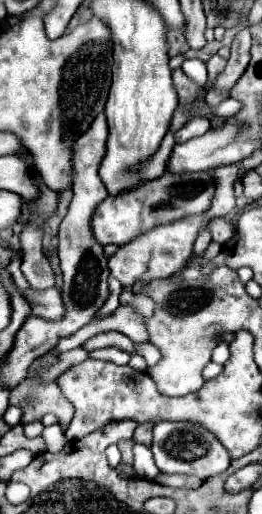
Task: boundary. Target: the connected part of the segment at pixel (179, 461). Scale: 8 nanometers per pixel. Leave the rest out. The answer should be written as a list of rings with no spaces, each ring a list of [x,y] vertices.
[[[159,422],[155,424],[155,442],[153,442],[153,458],[161,472],[165,474],[193,474],[201,480],[207,480],[215,474],[225,472],[231,458],[227,448],[211,436],[203,426],[193,422]]]

